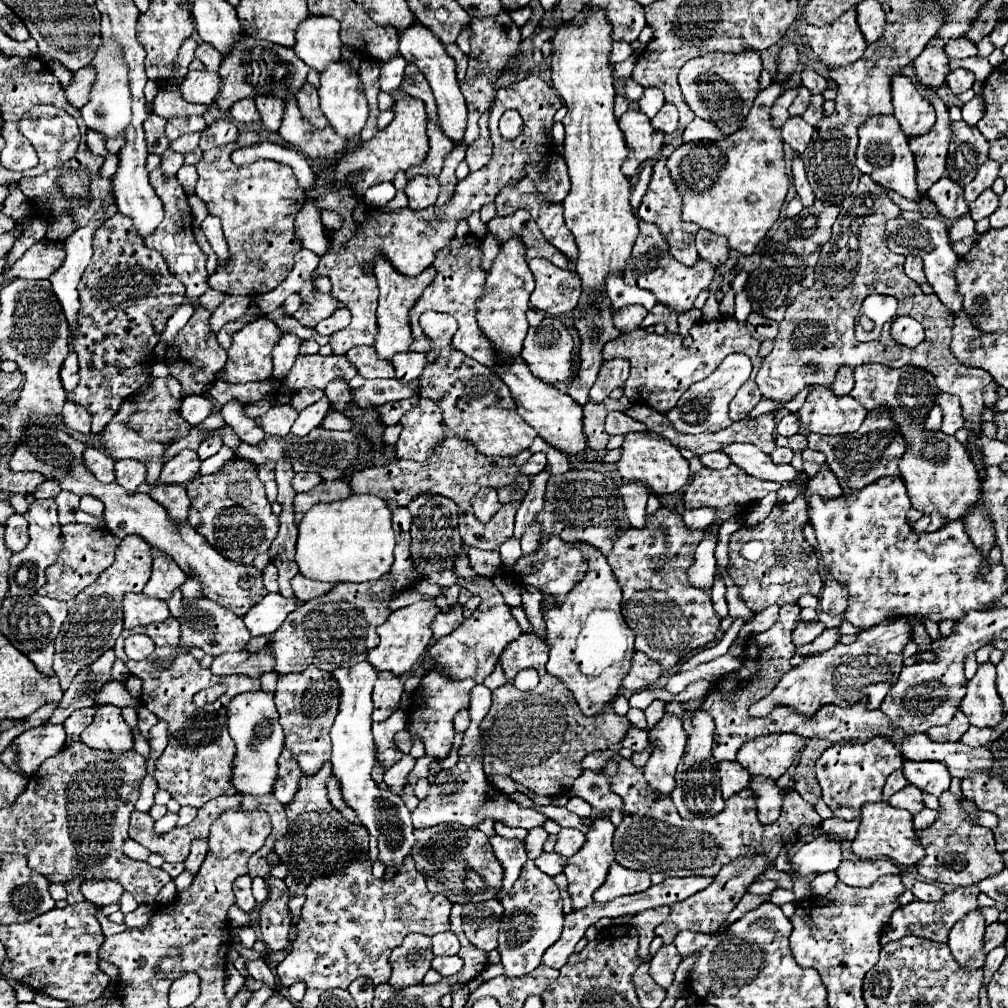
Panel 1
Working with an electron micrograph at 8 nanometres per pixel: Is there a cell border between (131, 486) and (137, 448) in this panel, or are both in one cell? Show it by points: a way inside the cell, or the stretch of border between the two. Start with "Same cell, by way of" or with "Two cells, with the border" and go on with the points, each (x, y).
Two cells, with the border (115, 460), (121, 460), (122, 458), (133, 458), (147, 462), (147, 476), (143, 484), (143, 487)

